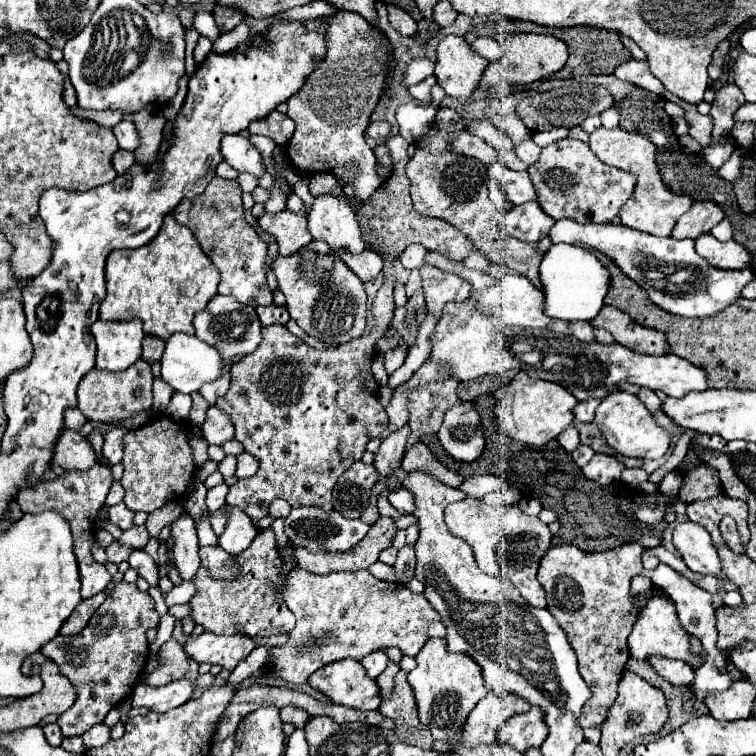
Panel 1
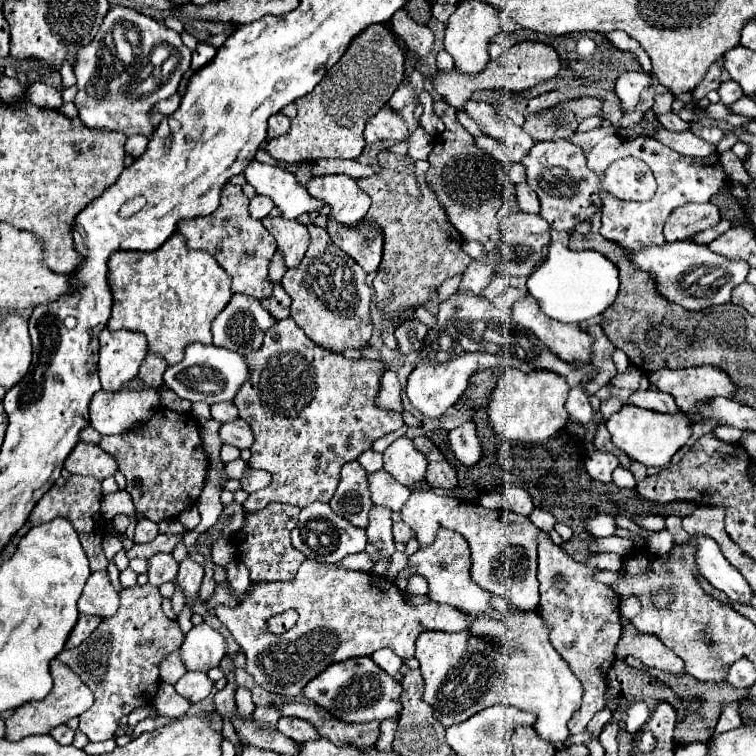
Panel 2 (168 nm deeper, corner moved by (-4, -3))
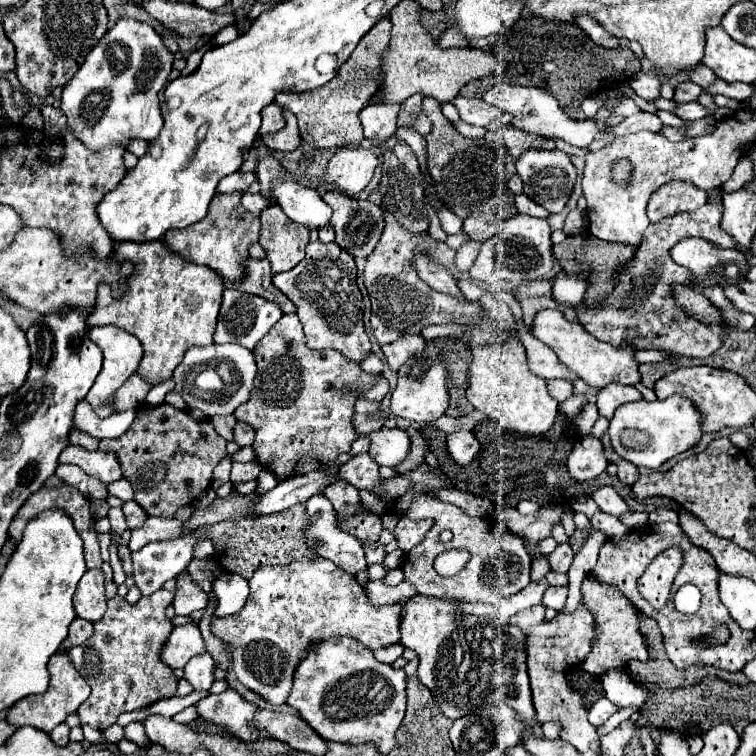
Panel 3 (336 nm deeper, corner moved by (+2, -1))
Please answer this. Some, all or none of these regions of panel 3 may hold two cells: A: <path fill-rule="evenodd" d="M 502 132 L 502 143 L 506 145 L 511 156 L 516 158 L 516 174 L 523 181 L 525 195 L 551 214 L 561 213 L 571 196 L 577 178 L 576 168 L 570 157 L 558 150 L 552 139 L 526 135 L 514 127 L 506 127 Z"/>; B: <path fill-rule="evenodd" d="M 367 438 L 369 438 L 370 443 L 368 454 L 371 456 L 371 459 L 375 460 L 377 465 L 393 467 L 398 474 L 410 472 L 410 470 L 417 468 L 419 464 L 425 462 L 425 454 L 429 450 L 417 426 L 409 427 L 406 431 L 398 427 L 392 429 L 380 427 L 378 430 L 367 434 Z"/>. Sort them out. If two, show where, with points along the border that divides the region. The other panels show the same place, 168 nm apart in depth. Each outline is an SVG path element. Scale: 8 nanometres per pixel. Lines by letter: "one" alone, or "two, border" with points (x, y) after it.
A: two, border (555, 148), (530, 148), (516, 159)
B: two, border (406, 430), (409, 441), (408, 451), (404, 458), (393, 467)

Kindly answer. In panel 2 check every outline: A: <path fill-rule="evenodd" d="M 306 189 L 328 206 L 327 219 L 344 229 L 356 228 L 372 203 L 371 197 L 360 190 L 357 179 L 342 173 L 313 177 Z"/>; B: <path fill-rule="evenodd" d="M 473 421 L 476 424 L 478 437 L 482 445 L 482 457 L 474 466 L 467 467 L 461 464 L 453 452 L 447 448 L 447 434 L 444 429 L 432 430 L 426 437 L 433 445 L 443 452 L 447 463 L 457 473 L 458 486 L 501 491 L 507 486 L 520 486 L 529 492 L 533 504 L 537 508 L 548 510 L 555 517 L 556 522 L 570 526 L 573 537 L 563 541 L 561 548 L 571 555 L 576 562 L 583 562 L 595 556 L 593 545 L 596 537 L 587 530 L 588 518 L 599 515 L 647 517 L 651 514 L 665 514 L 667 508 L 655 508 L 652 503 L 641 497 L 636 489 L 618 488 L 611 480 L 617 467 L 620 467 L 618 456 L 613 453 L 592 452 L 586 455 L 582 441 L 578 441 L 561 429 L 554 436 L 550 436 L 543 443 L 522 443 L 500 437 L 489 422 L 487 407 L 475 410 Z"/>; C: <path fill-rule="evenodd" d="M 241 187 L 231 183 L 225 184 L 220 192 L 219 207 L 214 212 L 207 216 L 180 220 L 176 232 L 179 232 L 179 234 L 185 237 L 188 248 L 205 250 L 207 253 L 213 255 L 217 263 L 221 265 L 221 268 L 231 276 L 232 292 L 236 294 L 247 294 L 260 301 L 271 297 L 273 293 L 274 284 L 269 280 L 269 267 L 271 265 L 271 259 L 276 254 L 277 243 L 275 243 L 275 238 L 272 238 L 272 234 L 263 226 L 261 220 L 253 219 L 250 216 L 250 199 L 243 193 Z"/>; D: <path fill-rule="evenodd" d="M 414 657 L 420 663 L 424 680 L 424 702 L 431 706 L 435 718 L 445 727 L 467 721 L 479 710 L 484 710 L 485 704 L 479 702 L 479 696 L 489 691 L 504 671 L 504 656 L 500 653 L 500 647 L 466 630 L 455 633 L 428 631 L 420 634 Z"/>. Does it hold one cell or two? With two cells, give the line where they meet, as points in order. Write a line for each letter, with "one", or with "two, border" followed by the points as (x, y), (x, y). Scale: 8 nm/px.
A: one
B: two, border (586, 455), (583, 459), (585, 470), (595, 480), (605, 483), (611, 482)
C: one
D: one

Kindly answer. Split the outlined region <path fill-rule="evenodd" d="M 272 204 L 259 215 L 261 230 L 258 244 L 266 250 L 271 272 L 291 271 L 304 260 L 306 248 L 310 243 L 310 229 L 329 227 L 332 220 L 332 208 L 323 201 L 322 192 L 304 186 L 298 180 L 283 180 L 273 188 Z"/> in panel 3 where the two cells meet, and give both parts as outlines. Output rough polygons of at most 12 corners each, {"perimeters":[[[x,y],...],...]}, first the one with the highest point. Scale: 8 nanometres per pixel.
{"perimeters":[[[298,180],[273,188],[286,216],[306,228],[329,227],[322,192]],[[279,205],[259,215],[258,244],[271,272],[291,271],[304,260],[310,229]]]}

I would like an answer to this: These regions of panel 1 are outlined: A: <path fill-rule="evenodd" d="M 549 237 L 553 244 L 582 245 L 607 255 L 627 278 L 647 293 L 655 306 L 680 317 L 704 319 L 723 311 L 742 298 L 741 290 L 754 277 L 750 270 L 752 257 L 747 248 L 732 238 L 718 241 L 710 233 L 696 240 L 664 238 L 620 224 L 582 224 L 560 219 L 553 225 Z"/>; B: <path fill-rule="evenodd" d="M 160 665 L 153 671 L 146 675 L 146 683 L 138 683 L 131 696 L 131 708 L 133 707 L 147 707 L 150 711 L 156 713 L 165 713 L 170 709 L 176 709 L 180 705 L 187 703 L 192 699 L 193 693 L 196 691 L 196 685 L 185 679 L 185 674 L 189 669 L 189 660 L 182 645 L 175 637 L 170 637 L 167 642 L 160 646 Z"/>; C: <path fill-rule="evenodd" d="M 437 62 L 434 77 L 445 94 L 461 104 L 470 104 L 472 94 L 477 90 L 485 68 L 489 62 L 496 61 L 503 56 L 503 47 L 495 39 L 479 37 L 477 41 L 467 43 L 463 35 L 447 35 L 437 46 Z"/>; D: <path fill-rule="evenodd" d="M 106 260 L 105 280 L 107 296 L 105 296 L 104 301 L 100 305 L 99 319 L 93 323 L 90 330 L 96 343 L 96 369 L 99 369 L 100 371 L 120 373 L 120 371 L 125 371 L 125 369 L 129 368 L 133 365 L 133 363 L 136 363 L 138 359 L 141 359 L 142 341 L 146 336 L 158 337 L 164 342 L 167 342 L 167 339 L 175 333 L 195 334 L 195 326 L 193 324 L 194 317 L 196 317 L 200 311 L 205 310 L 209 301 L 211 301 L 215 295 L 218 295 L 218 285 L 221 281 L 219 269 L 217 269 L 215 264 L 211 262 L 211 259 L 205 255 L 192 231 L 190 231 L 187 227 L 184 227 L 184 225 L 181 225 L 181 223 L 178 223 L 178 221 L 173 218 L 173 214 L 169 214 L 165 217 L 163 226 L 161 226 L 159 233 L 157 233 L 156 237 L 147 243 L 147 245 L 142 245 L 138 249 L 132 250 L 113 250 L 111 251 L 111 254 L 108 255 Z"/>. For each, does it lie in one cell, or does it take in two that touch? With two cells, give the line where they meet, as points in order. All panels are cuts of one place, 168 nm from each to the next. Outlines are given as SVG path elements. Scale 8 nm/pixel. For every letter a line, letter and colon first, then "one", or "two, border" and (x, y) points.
A: two, border (695, 240), (694, 249), (696, 252), (713, 266), (731, 269), (749, 268)
B: two, border (183, 678), (171, 680), (161, 686), (145, 684)
C: two, border (470, 44), (476, 52), (490, 61)
D: two, border (99, 319), (129, 320), (135, 317), (146, 335)

